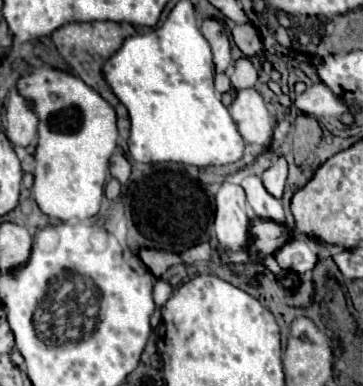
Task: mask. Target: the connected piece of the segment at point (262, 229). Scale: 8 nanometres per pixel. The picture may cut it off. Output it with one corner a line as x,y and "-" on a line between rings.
258,218
254,220
252,232
258,236
258,240
256,242
250,240
250,252
260,250
262,256
272,256
272,252
276,248
280,248
288,238
286,226
280,226
280,224
268,222
268,220
258,220

